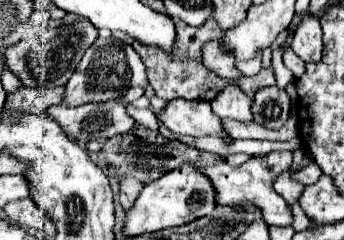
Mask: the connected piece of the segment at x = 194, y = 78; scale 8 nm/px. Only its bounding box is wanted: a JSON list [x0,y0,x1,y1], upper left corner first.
[132,18,230,100]

